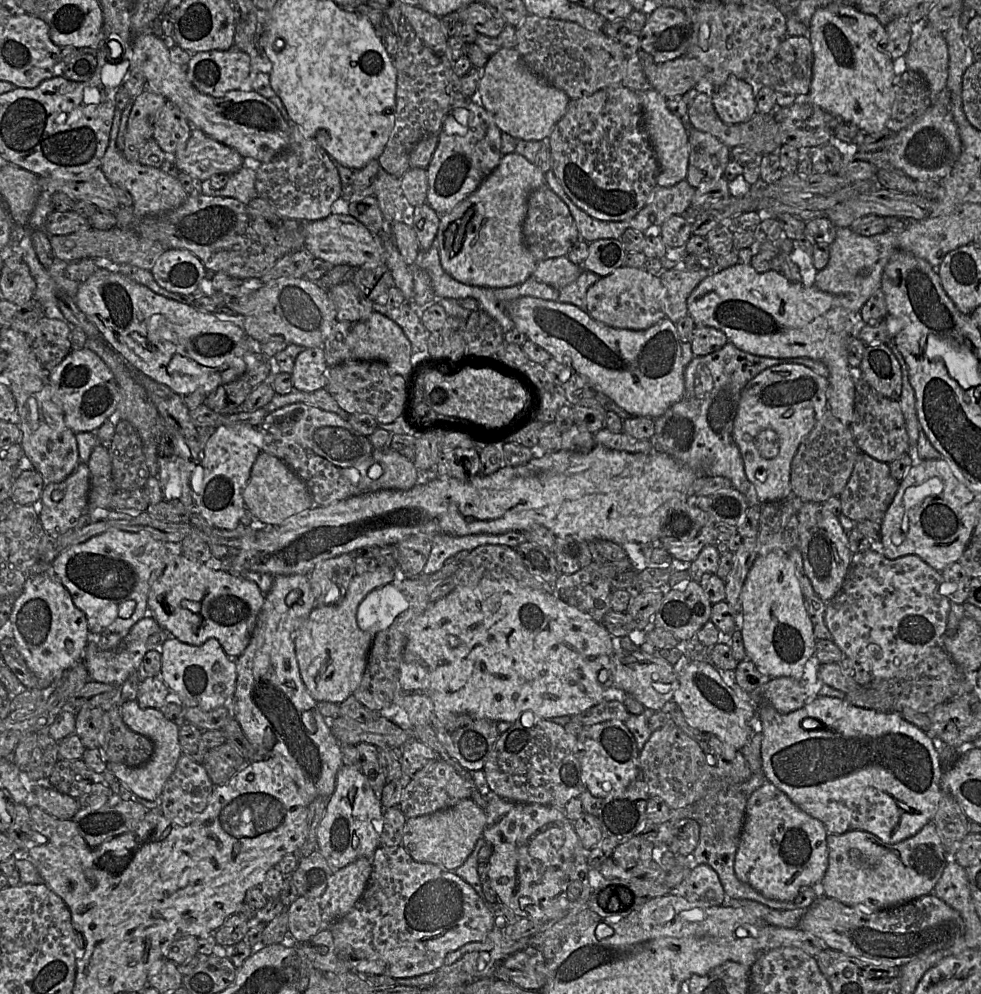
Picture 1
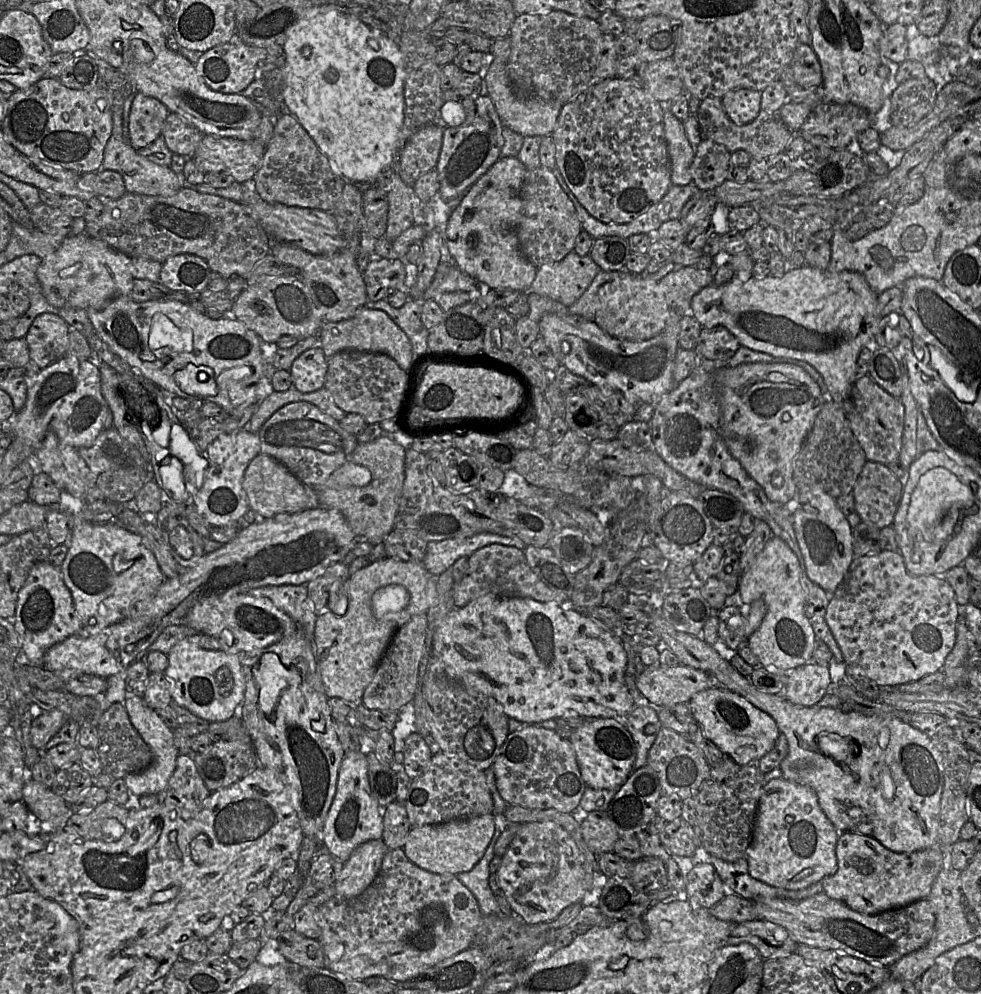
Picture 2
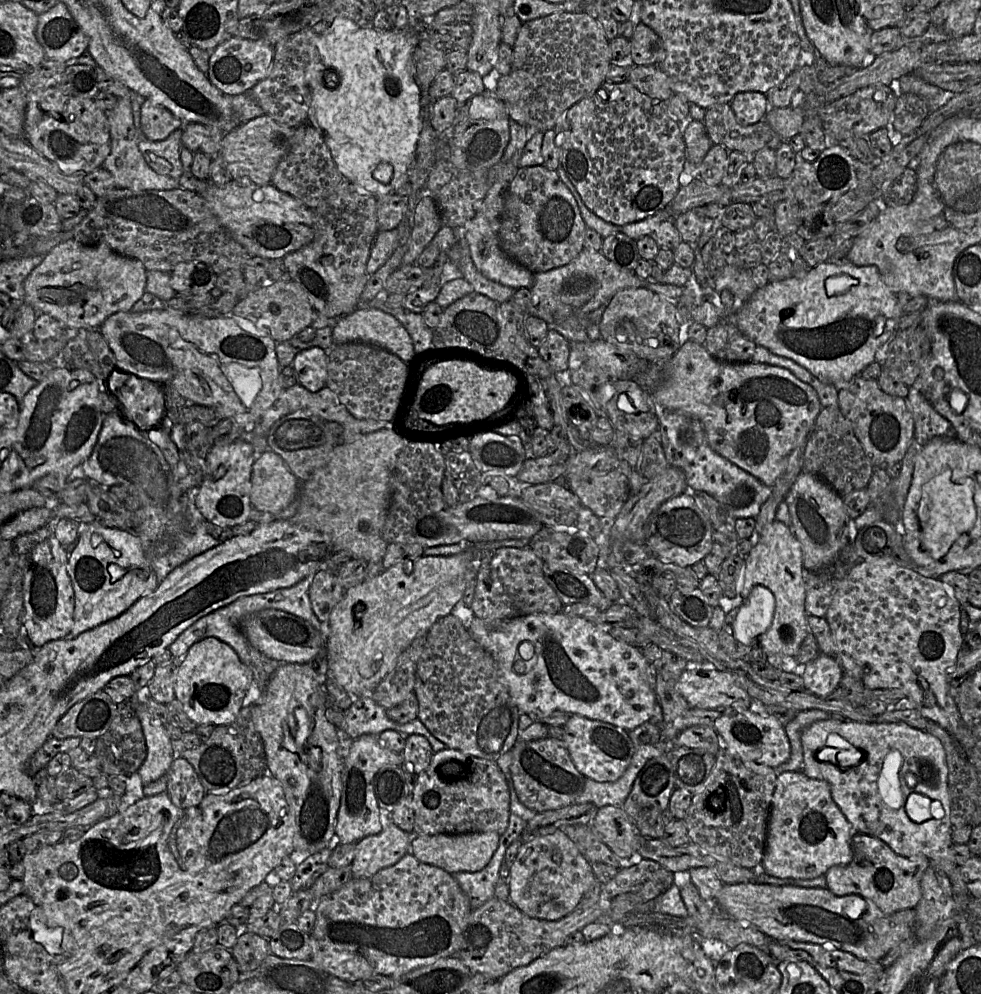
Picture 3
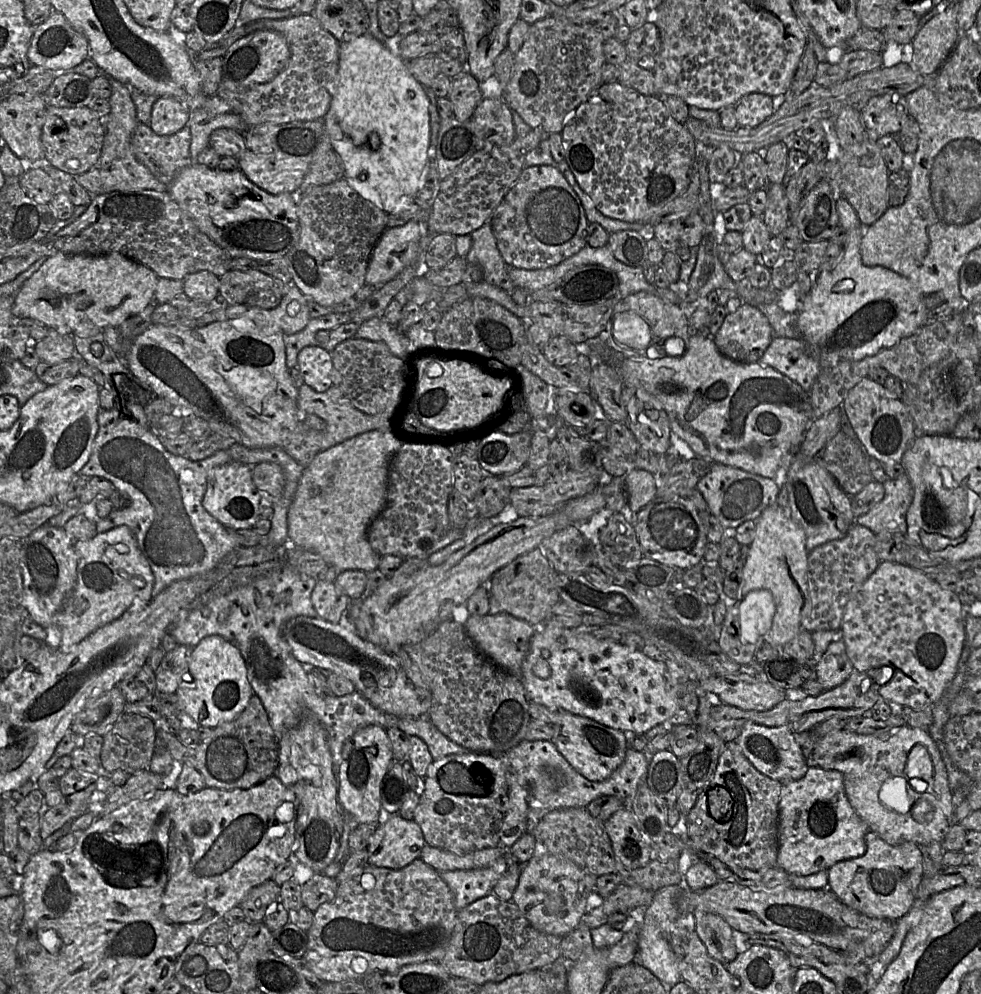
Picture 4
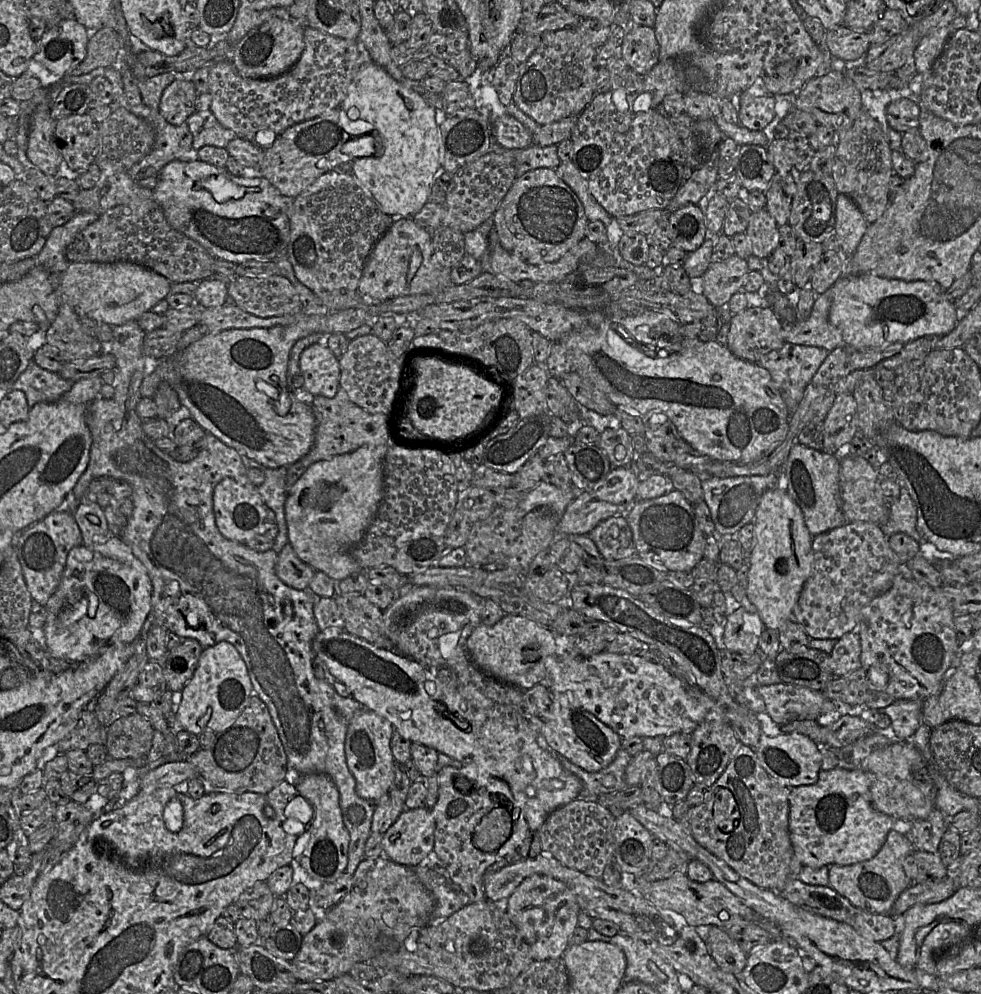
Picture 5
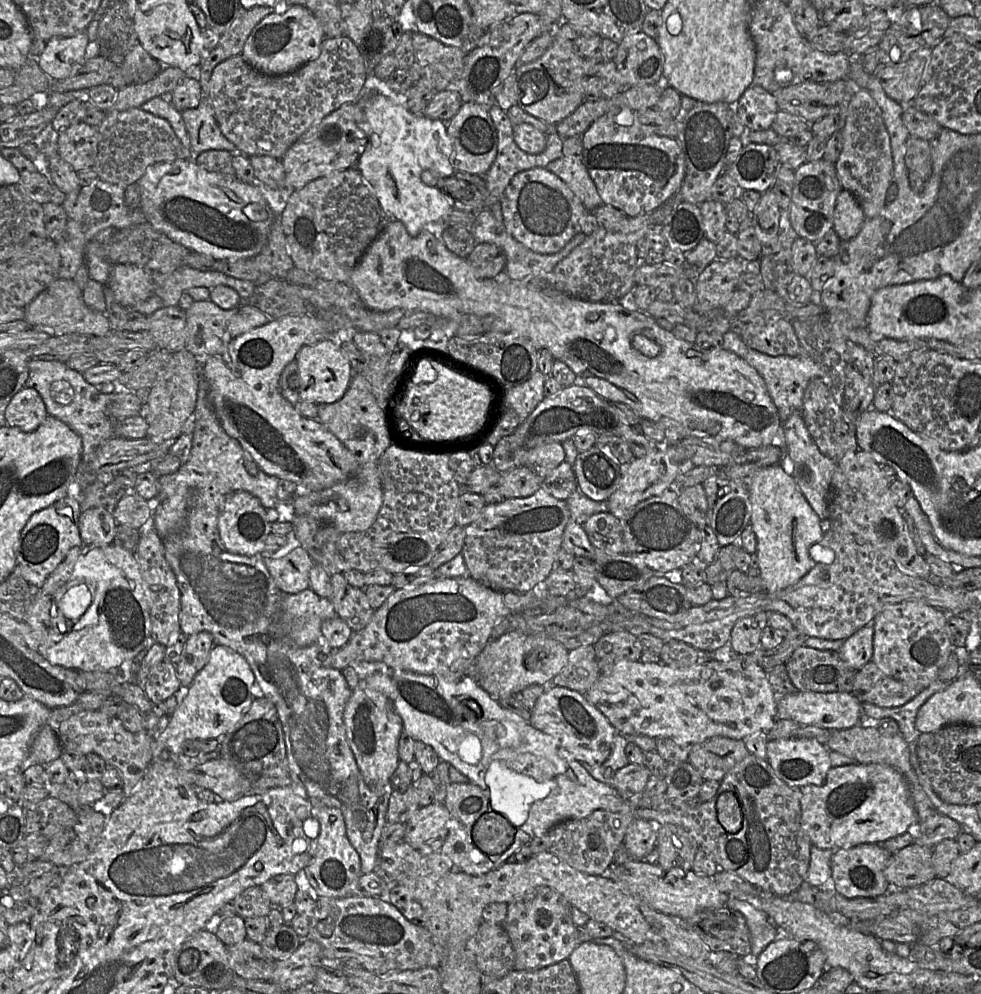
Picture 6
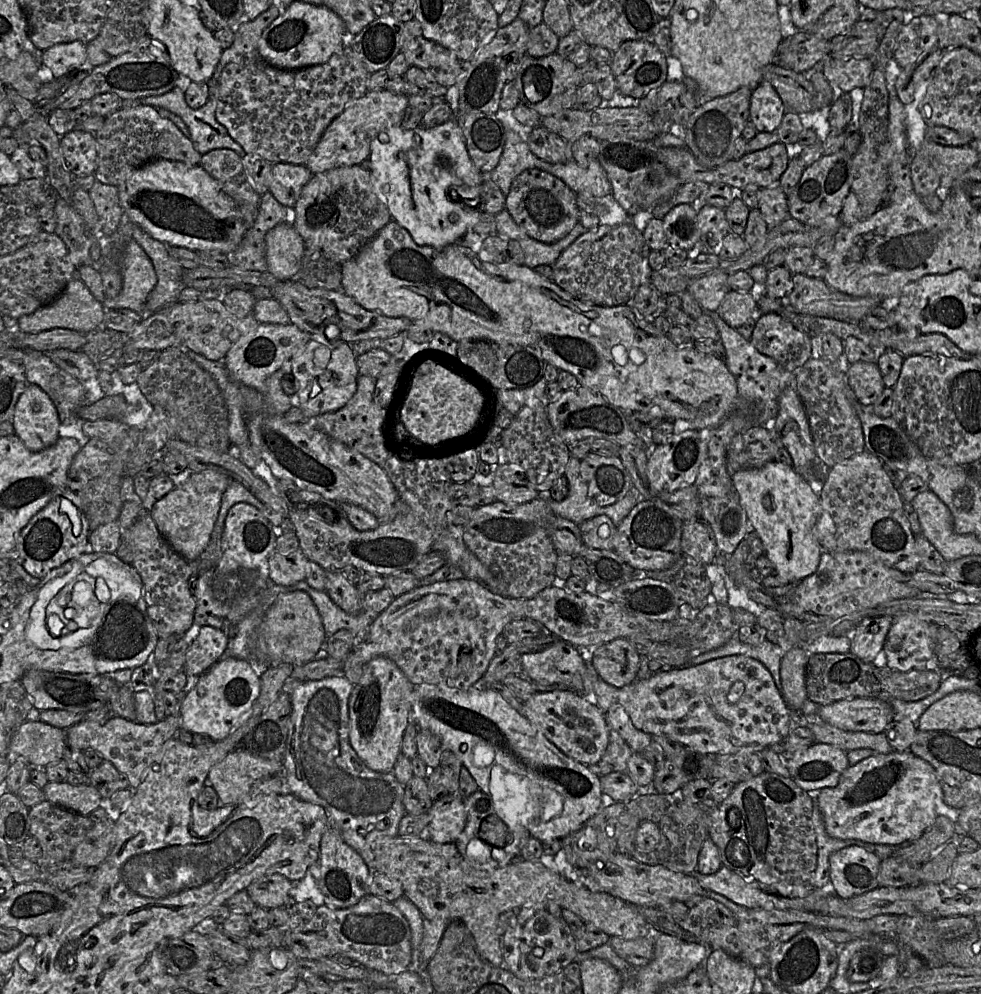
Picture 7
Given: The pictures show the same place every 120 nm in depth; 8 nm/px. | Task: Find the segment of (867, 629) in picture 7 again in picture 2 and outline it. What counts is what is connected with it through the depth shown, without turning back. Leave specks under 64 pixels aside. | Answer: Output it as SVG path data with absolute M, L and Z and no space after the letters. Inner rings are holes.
M807 663L787 674L782 695L794 705L813 707L827 694L830 682L828 666Z

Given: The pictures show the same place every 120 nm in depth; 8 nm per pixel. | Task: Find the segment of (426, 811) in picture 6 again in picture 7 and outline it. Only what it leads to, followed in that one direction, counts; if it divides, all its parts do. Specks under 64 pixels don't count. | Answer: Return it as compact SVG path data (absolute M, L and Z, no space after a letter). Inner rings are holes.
M450 794L434 802L428 811L430 823L425 837L438 844L455 843L466 825L466 809L464 798L459 794Z

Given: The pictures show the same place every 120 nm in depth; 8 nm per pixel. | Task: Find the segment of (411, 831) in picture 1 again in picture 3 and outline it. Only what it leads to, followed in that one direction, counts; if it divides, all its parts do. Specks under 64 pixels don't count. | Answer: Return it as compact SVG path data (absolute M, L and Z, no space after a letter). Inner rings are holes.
M477 832L468 834L412 835L410 852L419 861L436 866L450 874L476 872L485 868L498 848L500 834Z

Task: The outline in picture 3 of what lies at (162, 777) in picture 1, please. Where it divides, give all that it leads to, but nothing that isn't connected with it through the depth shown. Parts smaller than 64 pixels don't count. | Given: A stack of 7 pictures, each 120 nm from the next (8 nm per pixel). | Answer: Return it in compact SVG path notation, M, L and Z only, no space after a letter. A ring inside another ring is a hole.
M143 703L134 707L146 740L147 757L137 771L144 785L166 775L173 763L175 749L167 733L166 725L155 718Z

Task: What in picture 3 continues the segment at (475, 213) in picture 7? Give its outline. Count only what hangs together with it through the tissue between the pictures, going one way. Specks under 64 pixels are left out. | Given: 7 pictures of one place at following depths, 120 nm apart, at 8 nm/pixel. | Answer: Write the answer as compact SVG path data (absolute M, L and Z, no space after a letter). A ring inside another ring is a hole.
M338 17L320 33L317 58L306 69L306 81L311 91L308 123L322 134L343 177L362 186L375 197L396 193L407 182L408 170L423 128L422 106L425 106L425 98L413 77L413 53L421 40L418 29L423 30L420 21L422 19L404 29L381 32ZM416 24L421 24L421 28ZM329 73L334 75L335 81L327 80ZM384 166L391 166L393 170L389 183L374 177L374 173Z

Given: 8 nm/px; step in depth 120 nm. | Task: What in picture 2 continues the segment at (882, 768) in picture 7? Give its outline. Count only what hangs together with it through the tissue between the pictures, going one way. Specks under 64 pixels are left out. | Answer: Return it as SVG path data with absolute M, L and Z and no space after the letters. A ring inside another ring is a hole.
M782 777L763 787L754 821L752 840L746 851L751 877L769 886L800 890L838 869L836 844L840 832L819 806L812 789Z

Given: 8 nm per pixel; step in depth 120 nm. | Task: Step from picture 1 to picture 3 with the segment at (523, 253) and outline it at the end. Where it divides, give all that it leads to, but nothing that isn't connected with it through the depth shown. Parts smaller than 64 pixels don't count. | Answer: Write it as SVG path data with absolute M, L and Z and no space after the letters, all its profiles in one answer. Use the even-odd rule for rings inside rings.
M496 182L489 189L475 216L464 225L465 237L476 268L486 278L515 290L519 288L530 288L533 284L534 273L510 258L502 250L498 238L498 228L503 208L503 193L506 190L506 186L501 184L501 182Z

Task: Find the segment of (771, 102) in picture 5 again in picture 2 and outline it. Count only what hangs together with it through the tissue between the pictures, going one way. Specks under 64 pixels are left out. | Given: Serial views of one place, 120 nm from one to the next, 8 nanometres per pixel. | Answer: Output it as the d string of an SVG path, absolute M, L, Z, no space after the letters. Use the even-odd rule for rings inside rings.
M748 88L730 90L721 101L727 116L739 126L752 122L761 111L761 92L757 90Z

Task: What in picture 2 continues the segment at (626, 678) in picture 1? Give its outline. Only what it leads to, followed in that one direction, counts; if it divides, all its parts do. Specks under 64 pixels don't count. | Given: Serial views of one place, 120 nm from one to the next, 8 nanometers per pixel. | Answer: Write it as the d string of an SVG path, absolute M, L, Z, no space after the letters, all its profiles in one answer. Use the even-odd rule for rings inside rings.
M682 664L674 667L648 666L637 677L636 686L642 696L654 708L672 707L678 703L689 703L697 693L719 685L710 675Z

